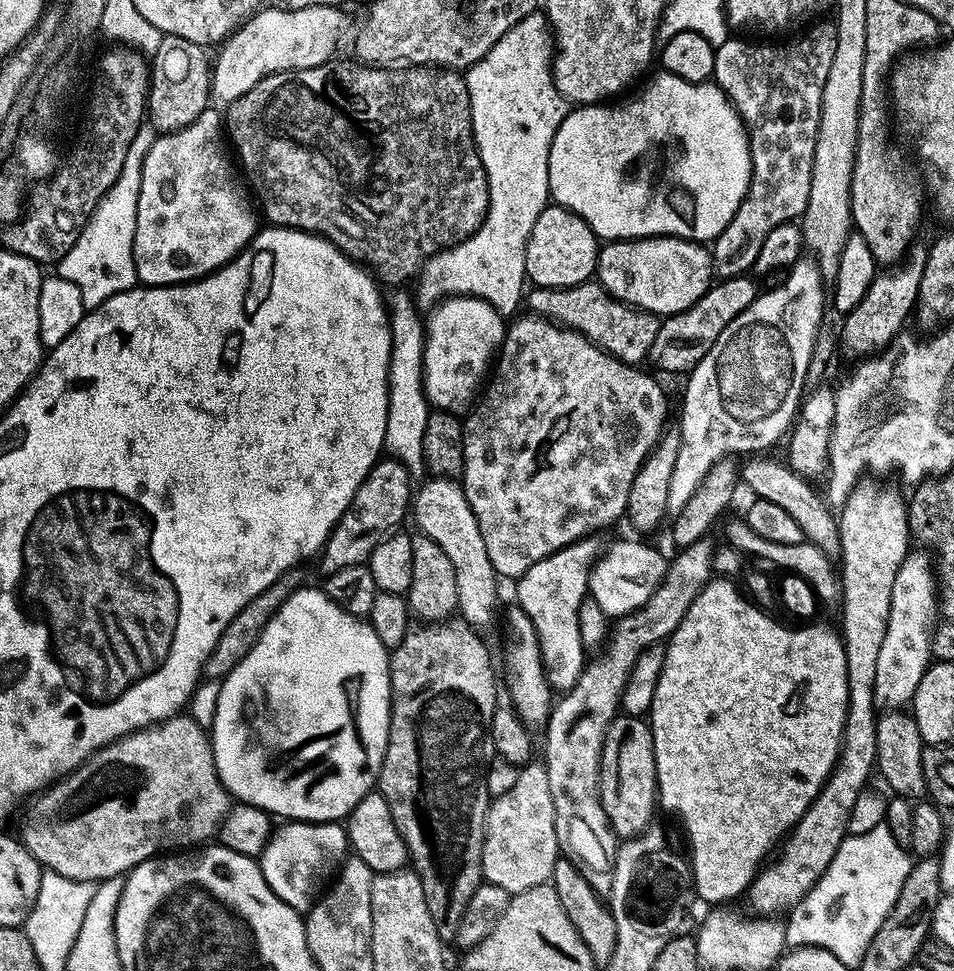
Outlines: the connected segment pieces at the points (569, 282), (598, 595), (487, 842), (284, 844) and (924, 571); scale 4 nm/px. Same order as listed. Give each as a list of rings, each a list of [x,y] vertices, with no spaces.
[[[549,206],[538,214],[526,250],[526,277],[537,288],[569,288],[593,279],[598,255],[598,237],[569,208]]]
[[[620,540],[605,551],[592,567],[589,577],[591,603],[599,606],[609,618],[627,616],[643,608],[670,571],[669,561],[656,548],[636,540]]]
[[[532,762],[519,769],[520,777],[488,806],[484,823],[484,846],[480,859],[483,879],[502,886],[509,894],[525,892],[539,884],[549,883],[562,849],[555,838],[555,810],[550,798],[547,768]]]
[[[284,822],[275,829],[268,845],[258,857],[258,863],[273,894],[284,904],[297,910],[313,907],[311,892],[320,876],[324,876],[350,848],[345,829],[336,822]]]
[[[909,551],[894,578],[888,629],[886,638],[882,638],[882,650],[878,650],[874,695],[881,705],[904,706],[916,695],[934,656],[934,625],[937,620],[938,577],[934,571],[933,557],[928,557],[924,552]]]

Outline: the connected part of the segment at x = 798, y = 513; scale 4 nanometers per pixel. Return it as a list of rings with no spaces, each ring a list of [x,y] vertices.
[[[756,454],[749,457],[740,468],[740,478],[754,492],[757,499],[762,499],[777,503],[782,510],[802,526],[805,537],[811,543],[820,545],[825,552],[832,554],[837,551],[838,541],[840,539],[840,526],[837,517],[825,502],[825,499],[809,485],[811,484],[805,477],[793,471],[791,467],[783,461],[778,462],[772,458],[766,458],[762,454]]]

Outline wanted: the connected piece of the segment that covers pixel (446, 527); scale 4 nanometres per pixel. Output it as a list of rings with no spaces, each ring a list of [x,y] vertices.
[[[434,478],[428,481],[421,489],[417,489],[412,503],[412,518],[415,518],[417,528],[423,535],[428,536],[432,541],[438,542],[442,550],[446,551],[446,556],[454,565],[455,578],[458,579],[458,598],[457,609],[459,615],[469,623],[472,628],[478,626],[488,626],[492,620],[497,619],[498,608],[495,606],[498,602],[498,583],[499,577],[490,562],[490,556],[487,553],[486,542],[482,539],[481,531],[478,529],[477,519],[474,518],[473,511],[470,510],[470,504],[466,500],[463,485],[456,479]]]

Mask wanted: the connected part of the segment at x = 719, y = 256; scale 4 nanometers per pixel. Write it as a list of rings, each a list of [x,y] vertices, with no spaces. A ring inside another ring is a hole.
[[[832,22],[814,25],[801,40],[792,40],[789,44],[759,44],[756,40],[730,38],[715,47],[716,57],[712,71],[714,82],[728,95],[729,102],[736,107],[736,113],[748,129],[752,159],[752,181],[748,193],[744,195],[734,218],[730,218],[726,230],[722,230],[722,234],[716,237],[710,248],[712,266],[717,277],[745,275],[755,265],[758,250],[762,250],[762,242],[766,242],[766,234],[770,234],[774,226],[800,218],[809,208],[823,90],[837,48],[838,30]]]

